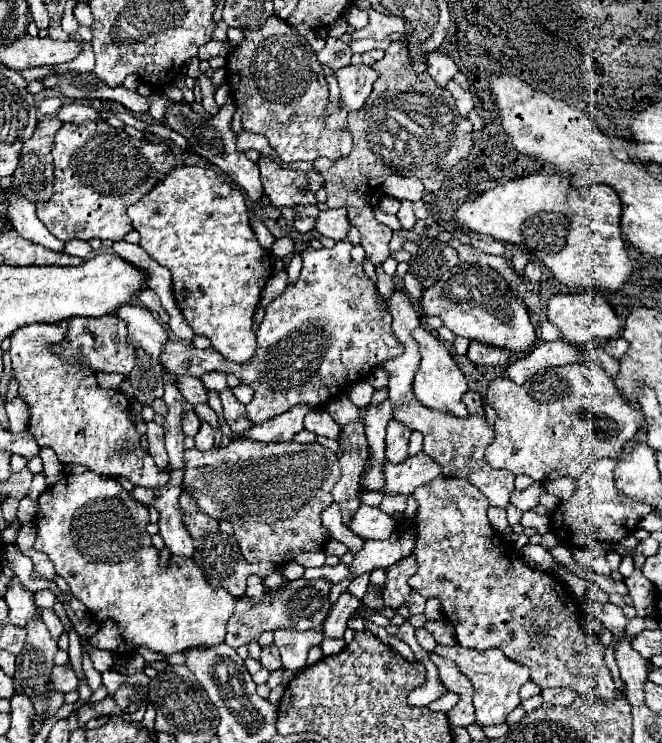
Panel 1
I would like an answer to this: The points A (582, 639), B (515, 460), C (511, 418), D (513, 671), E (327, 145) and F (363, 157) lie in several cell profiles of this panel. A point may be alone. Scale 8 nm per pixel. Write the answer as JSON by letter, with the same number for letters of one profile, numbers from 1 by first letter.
{"A":1,"B":2,"C":2,"D":3,"E":4,"F":5}

